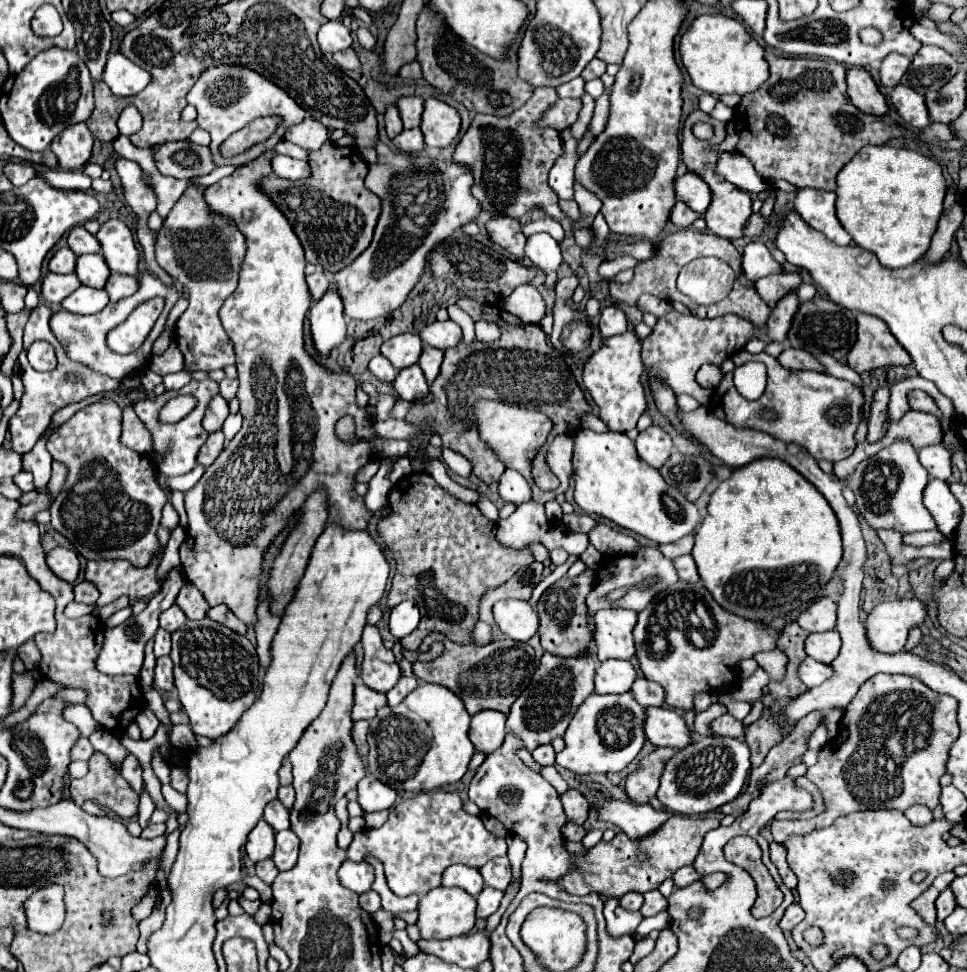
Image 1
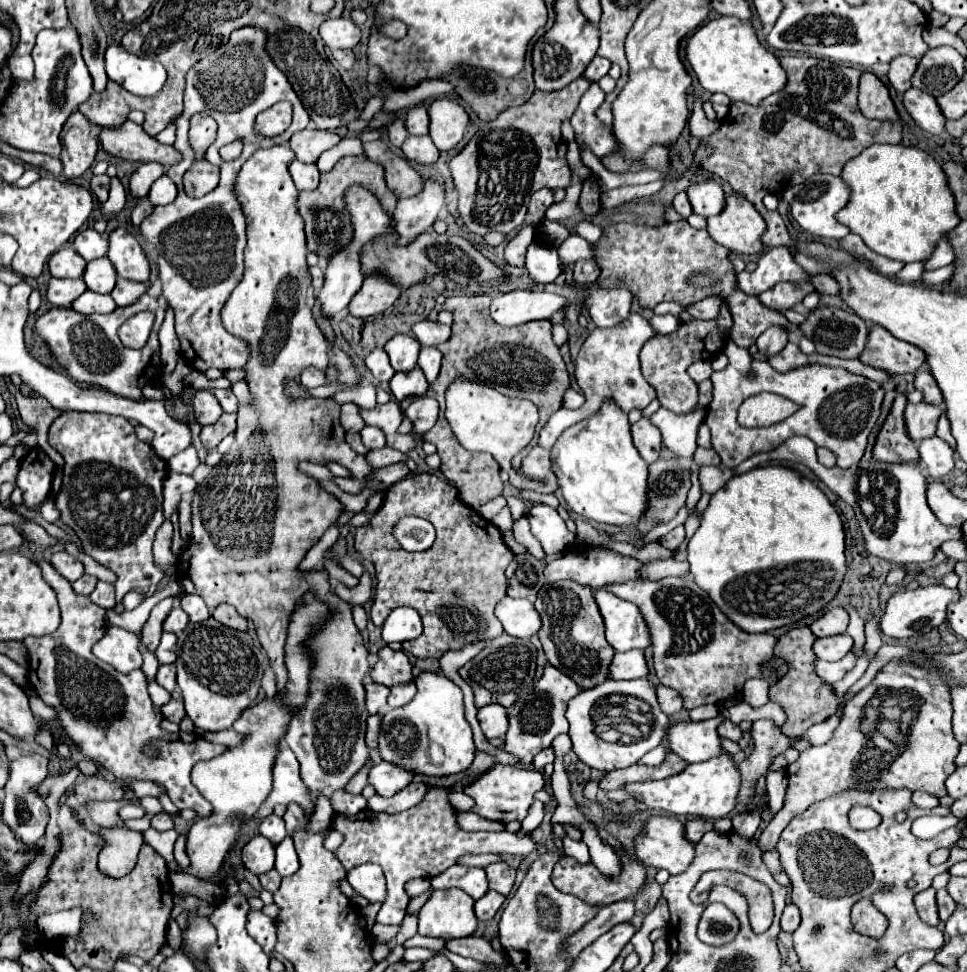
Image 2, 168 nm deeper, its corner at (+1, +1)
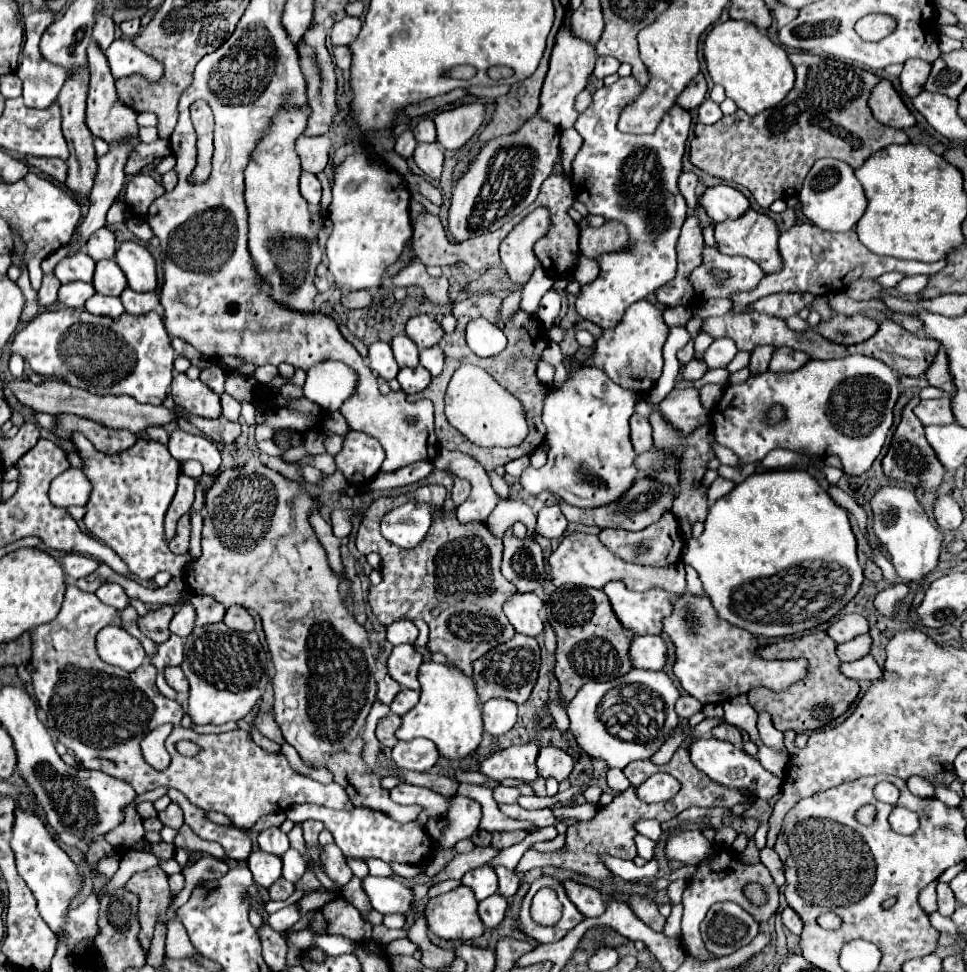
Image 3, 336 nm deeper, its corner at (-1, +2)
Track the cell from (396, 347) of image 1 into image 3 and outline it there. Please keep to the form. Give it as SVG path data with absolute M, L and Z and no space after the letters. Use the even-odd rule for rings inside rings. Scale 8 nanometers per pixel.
M405 334L395 336L391 346L393 346L393 354L395 354L399 368L415 368L419 364L419 350L417 350L415 342L411 338L407 338Z

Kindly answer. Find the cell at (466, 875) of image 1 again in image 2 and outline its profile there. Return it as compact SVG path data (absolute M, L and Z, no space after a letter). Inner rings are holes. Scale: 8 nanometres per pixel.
M453 865L435 879L431 879L433 889L463 889L467 895L471 895L475 901L481 899L487 893L487 879L485 871L479 867L465 867L465 865Z

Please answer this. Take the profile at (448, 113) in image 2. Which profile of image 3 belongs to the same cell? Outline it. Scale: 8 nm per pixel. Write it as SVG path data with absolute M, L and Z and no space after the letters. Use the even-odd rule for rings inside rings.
M461 104L435 116L437 142L445 150L459 150L485 122L485 104Z

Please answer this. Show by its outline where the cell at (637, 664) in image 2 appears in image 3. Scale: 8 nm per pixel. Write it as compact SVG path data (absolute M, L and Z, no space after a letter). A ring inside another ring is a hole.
M637 636L629 650L635 668L661 670L667 662L667 644L661 636Z

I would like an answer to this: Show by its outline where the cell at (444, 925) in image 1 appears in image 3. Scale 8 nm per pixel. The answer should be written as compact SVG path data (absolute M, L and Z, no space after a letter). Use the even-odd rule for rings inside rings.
M469 886L431 898L425 908L429 932L449 940L475 940L485 926L477 914L477 900Z

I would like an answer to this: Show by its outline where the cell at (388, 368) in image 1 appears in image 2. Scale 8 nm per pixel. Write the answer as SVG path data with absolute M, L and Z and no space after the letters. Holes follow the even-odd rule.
M373 349L367 359L365 359L365 365L369 367L369 371L373 373L373 377L379 381L379 383L389 383L391 377L395 375L395 369L391 367L389 363L389 357L383 349Z

